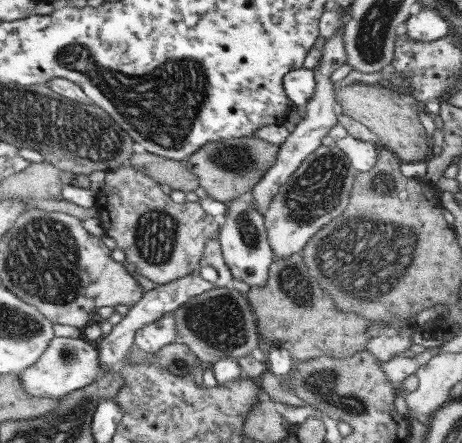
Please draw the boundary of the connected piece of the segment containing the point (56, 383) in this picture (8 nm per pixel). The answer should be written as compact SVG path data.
M56 336L47 347L43 357L34 366L24 370L19 377L27 393L37 397L62 399L74 391L88 389L99 380L100 371L102 371L100 351L90 341Z

